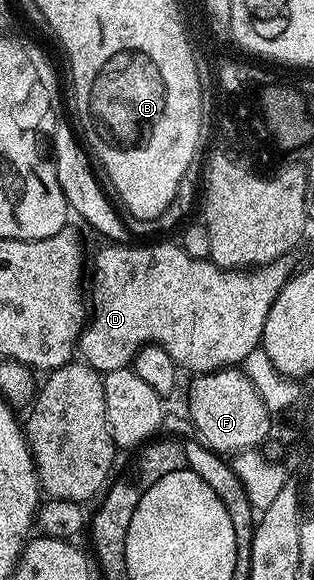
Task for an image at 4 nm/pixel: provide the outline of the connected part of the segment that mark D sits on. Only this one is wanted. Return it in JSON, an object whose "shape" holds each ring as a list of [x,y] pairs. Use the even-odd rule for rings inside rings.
{"shape":[[[155,243],[152,247],[131,246],[103,245],[103,248],[95,255],[95,268],[92,271],[90,268],[89,271],[89,318],[86,320],[83,330],[79,332],[77,355],[82,362],[88,363],[92,369],[100,373],[116,371],[122,367],[130,367],[131,360],[135,358],[138,351],[148,345],[165,349],[165,353],[169,353],[169,357],[173,357],[175,366],[184,372],[213,372],[223,368],[234,368],[236,365],[242,364],[243,359],[249,357],[249,353],[253,353],[260,346],[263,330],[265,329],[265,317],[269,317],[269,309],[273,305],[277,293],[286,285],[287,280],[293,274],[293,266],[291,267],[290,263],[292,260],[287,257],[275,259],[272,263],[266,263],[260,267],[228,269],[212,263],[210,258],[194,259],[189,257],[189,253],[185,253],[182,246],[176,244],[175,247],[171,243]]]}

